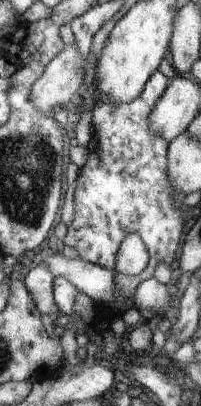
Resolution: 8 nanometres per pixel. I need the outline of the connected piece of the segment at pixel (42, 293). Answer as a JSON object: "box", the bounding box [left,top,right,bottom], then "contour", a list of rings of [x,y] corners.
{"box":[21,263,61,321],"contour":[[[41,263],[34,269],[21,271],[21,278],[25,280],[25,286],[32,293],[42,315],[54,317],[56,321],[59,321],[61,315],[58,313],[61,312],[53,297],[52,287],[55,277],[52,275],[52,271],[44,263]]]}

